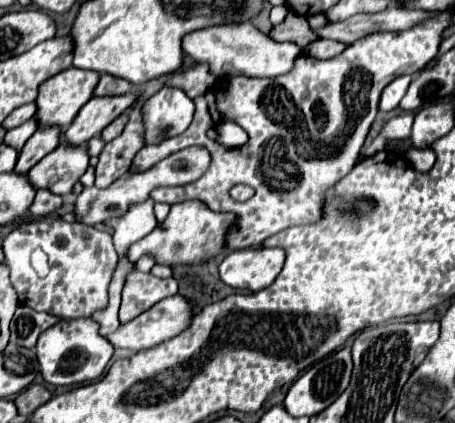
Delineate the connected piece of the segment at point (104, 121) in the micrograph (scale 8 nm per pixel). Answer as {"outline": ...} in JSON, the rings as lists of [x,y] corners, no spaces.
{"outline":[[[140,91],[136,93],[124,93],[124,95],[112,95],[112,97],[92,97],[76,115],[74,123],[66,129],[64,139],[72,145],[88,143],[92,137],[100,135],[104,127],[108,127],[118,115],[122,115],[132,103],[140,97]]]}

